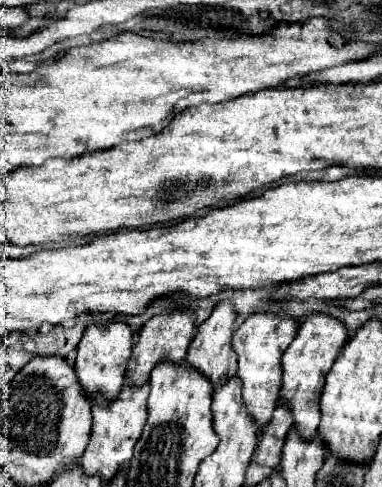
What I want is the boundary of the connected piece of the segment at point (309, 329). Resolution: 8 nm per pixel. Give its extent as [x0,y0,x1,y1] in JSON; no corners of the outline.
[280,312,348,438]

